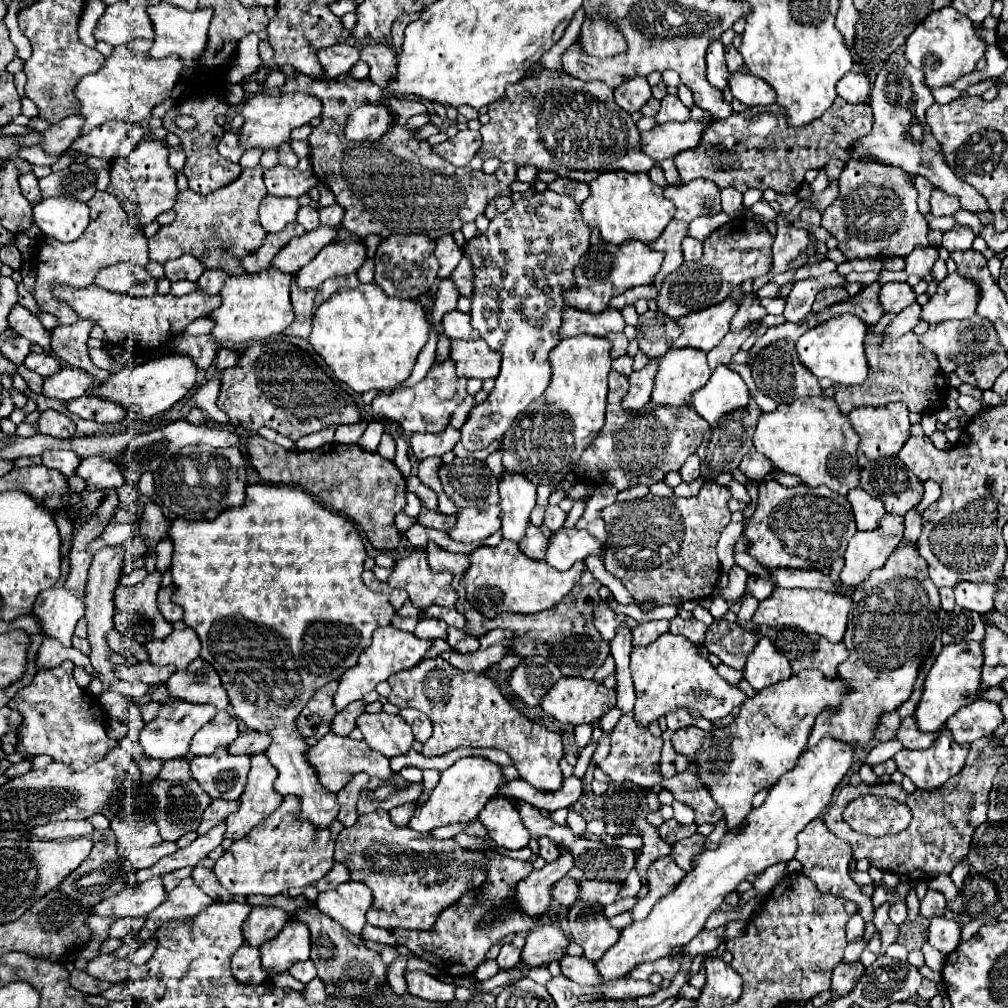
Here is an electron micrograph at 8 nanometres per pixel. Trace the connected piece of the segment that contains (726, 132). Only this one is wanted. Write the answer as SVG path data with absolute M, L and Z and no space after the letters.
M837 97L833 105L823 113L823 117L815 119L811 125L803 125L803 129L791 129L787 125L785 115L759 113L745 117L741 113L733 113L727 119L715 119L701 143L693 151L683 151L675 157L675 165L681 181L693 179L711 179L721 189L735 187L741 193L747 189L767 191L773 189L781 195L797 193L799 185L803 185L805 171L823 169L829 159L849 161L847 149L859 137L871 133L873 127L872 109L869 104L851 104Z

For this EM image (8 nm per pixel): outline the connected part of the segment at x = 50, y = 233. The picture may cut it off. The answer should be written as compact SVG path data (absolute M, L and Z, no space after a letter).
M49 197L33 205L33 219L43 235L69 243L89 225L89 205L73 197Z

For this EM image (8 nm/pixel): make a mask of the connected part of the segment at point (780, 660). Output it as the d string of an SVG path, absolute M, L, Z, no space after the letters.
M761 639L747 657L743 675L749 685L759 691L769 685L775 685L781 679L787 679L791 675L791 665L789 659L781 655L769 639Z

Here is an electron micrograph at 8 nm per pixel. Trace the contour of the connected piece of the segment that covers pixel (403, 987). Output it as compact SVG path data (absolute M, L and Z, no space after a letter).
M399 957L397 961L393 961L393 963L389 965L389 977L387 977L387 981L389 981L391 989L393 989L399 997L401 997L403 993L407 993L407 983L403 981L405 965L407 965L407 959L403 959L403 957Z

